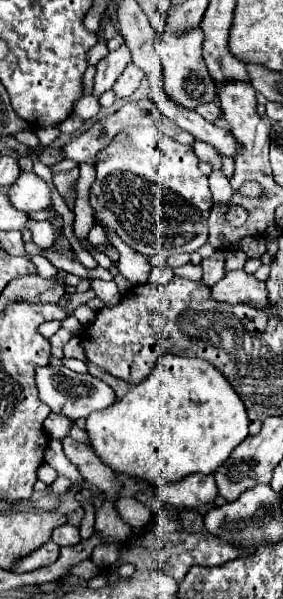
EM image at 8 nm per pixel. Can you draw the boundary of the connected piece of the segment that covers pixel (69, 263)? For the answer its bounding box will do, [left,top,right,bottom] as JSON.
[42,214,113,281]

